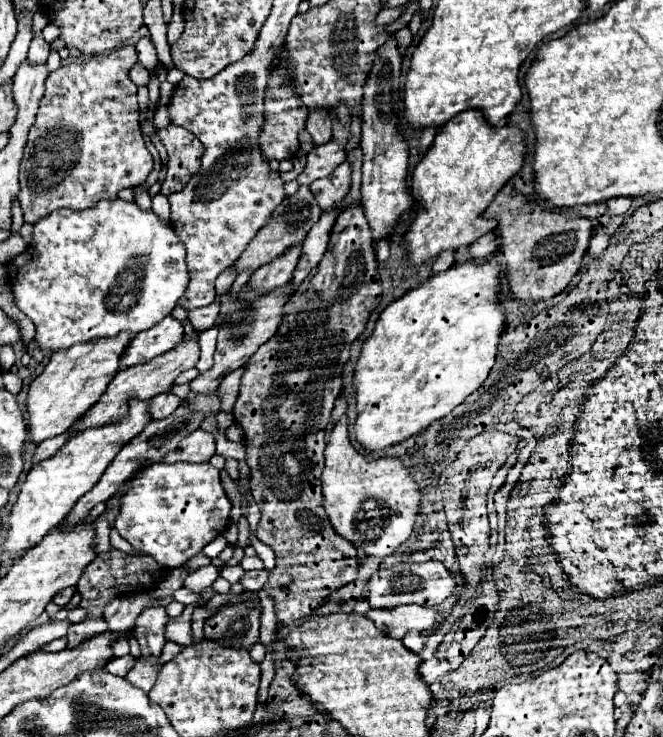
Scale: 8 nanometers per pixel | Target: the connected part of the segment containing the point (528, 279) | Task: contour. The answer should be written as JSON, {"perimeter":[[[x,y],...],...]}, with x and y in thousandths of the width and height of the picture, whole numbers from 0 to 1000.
{"perimeter":[[[751,261],[730,293],[751,301],[745,318],[754,328],[751,345],[763,355],[766,393],[775,407],[790,412],[827,407],[848,396],[872,369],[887,326],[893,323],[893,307],[884,296],[854,296],[824,288],[817,280],[799,277],[781,261]]]}

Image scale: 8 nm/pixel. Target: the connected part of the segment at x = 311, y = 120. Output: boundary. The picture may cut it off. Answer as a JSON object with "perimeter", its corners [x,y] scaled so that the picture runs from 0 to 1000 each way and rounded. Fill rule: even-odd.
{"perimeter":[[[474,147],[465,152],[462,176],[468,179],[474,195],[492,195],[501,185],[498,176],[498,152],[492,147]]]}

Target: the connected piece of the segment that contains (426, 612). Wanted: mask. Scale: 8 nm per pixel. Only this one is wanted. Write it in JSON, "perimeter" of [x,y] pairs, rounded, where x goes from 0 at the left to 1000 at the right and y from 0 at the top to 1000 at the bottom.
{"perimeter":[[[609,820],[594,825],[561,825],[552,830],[573,855],[579,855],[591,866],[609,866],[618,855],[652,855],[658,847],[667,844],[667,830],[652,822],[630,822],[630,820]]]}

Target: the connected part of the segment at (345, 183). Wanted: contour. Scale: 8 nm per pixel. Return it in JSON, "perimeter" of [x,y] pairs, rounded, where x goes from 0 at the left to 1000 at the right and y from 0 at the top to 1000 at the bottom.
{"perimeter":[[[516,220],[498,239],[474,244],[468,258],[483,280],[483,288],[507,285],[528,258],[528,223]]]}

